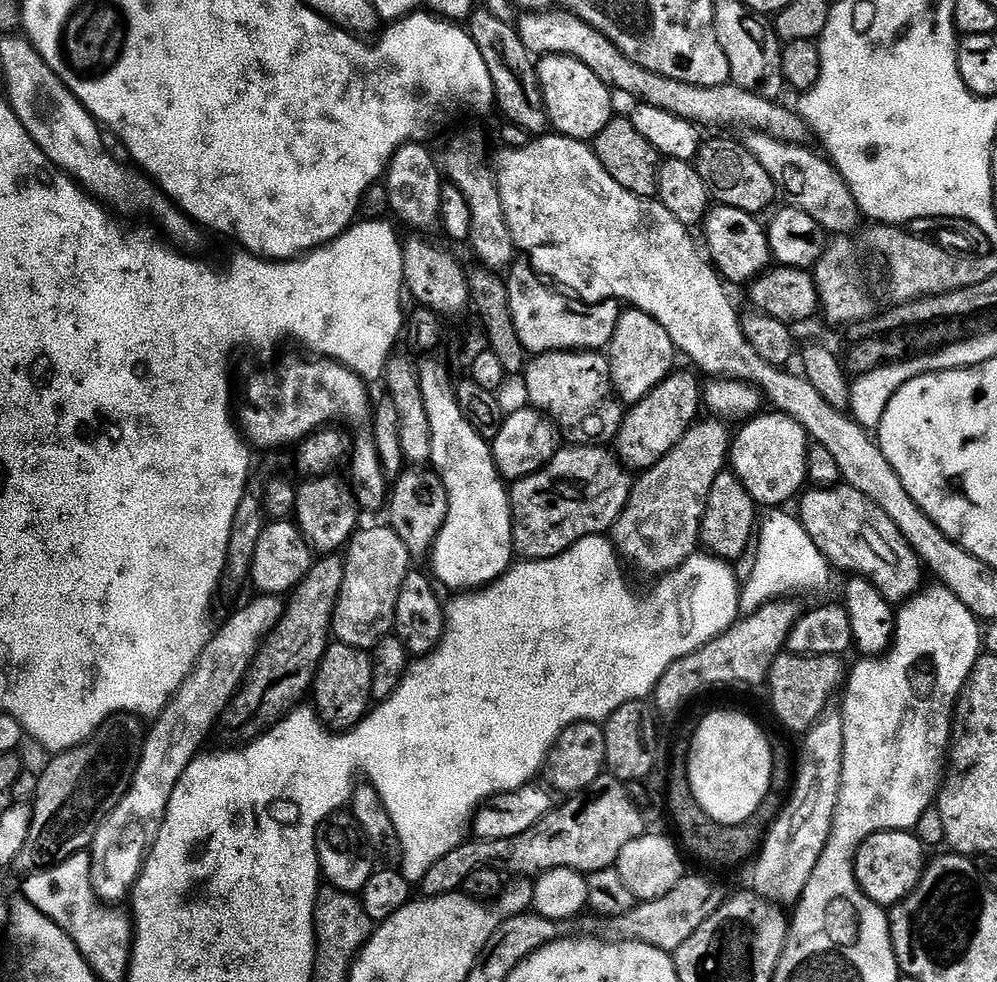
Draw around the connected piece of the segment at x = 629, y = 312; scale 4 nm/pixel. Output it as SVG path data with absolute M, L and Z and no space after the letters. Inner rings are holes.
M634 307L621 311L620 321L616 324L615 333L608 345L608 357L611 380L625 405L639 404L657 384L662 383L665 376L671 375L676 366L676 356L678 357L676 345L654 317Z

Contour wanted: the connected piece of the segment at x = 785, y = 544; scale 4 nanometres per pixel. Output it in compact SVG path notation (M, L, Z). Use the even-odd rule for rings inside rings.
M782 508L769 509L768 516L763 517L760 531L758 534L758 552L754 560L752 572L746 582L743 583L740 591L739 610L740 616L752 616L761 607L766 604L773 603L794 591L798 592L822 592L830 584L830 574L832 567L828 563L828 559L818 550L818 546L814 545L814 540L806 533L804 524L792 513L792 515L784 512Z

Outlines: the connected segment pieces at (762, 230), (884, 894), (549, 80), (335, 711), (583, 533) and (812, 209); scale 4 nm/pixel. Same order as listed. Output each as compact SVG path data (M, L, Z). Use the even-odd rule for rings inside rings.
M717 203L704 217L702 231L704 231L704 240L708 243L707 255L716 271L729 285L744 283L747 285L761 272L768 271L773 263L765 225L759 224L756 220L759 219L753 213L743 212L722 203Z
M908 830L879 832L866 838L856 855L856 881L860 889L885 910L891 909L891 904L903 905L905 898L920 885L924 874L926 860L916 856L916 851L921 848L920 841Z
M545 56L539 61L540 85L551 127L571 140L591 141L614 118L609 85L603 84L578 58L573 56Z
M339 642L329 643L314 675L314 707L319 712L321 720L336 730L356 727L373 707L373 682L374 666L371 655L365 649L346 646Z
M564 446L559 449L556 456L544 468L538 470L532 476L515 481L511 485L510 495L512 498L512 538L514 541L514 548L517 553L521 552L521 557L524 560L549 560L555 556L561 556L566 550L570 550L582 538L587 536L603 536L609 530L615 529L616 519L622 514L622 510L627 506L628 499L632 497L634 489L634 476L631 471L618 459L615 451L604 448L596 448L604 446Z
M753 131L746 143L750 154L762 162L766 174L775 182L777 189L789 196L791 207L800 208L814 222L818 222L825 233L852 234L862 221L860 207L856 204L854 194L842 174L832 163L831 159L819 156L816 152L804 148L803 143L789 144L787 140L774 138L767 132Z

